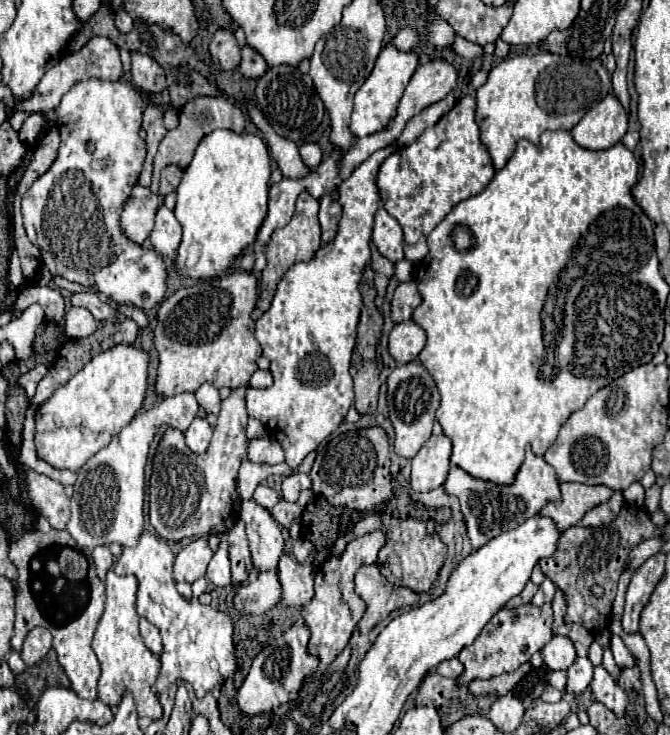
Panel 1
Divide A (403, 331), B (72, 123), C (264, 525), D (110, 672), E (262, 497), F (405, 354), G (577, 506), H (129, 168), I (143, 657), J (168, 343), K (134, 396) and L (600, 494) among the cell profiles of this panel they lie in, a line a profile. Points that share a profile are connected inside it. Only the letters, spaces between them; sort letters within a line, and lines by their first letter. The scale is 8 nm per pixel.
A F
B H
C
D I
E
G L
J
K

